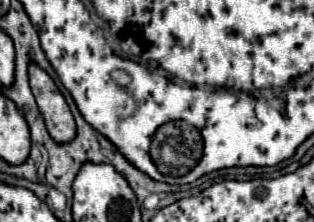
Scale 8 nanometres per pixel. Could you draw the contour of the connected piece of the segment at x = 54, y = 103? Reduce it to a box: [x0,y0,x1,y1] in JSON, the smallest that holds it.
[30,65,76,145]

